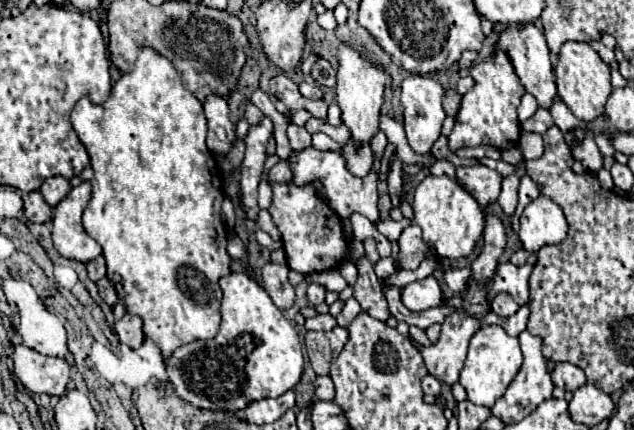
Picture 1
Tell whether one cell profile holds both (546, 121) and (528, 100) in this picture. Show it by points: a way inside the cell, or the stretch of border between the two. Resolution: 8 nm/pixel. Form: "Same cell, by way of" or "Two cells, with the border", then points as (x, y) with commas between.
Two cells, with the border (521, 123), (528, 120), (528, 118), (531, 118), (536, 113), (536, 110), (538, 110), (539, 107)

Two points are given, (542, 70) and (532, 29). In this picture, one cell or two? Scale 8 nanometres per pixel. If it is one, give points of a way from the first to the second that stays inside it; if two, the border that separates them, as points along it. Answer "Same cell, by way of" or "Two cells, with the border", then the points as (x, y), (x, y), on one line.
Same cell, by way of (537, 60)

